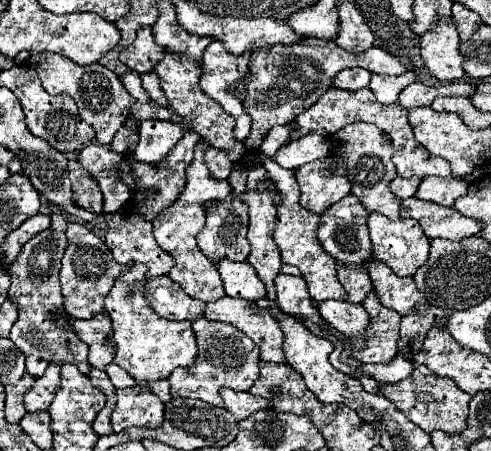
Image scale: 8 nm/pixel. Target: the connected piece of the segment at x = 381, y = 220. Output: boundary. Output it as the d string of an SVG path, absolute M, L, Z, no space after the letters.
M369 214L367 226L369 226L369 236L373 240L373 258L385 262L397 276L413 276L417 268L427 262L429 240L415 220L399 218L397 222L393 222L383 214Z

